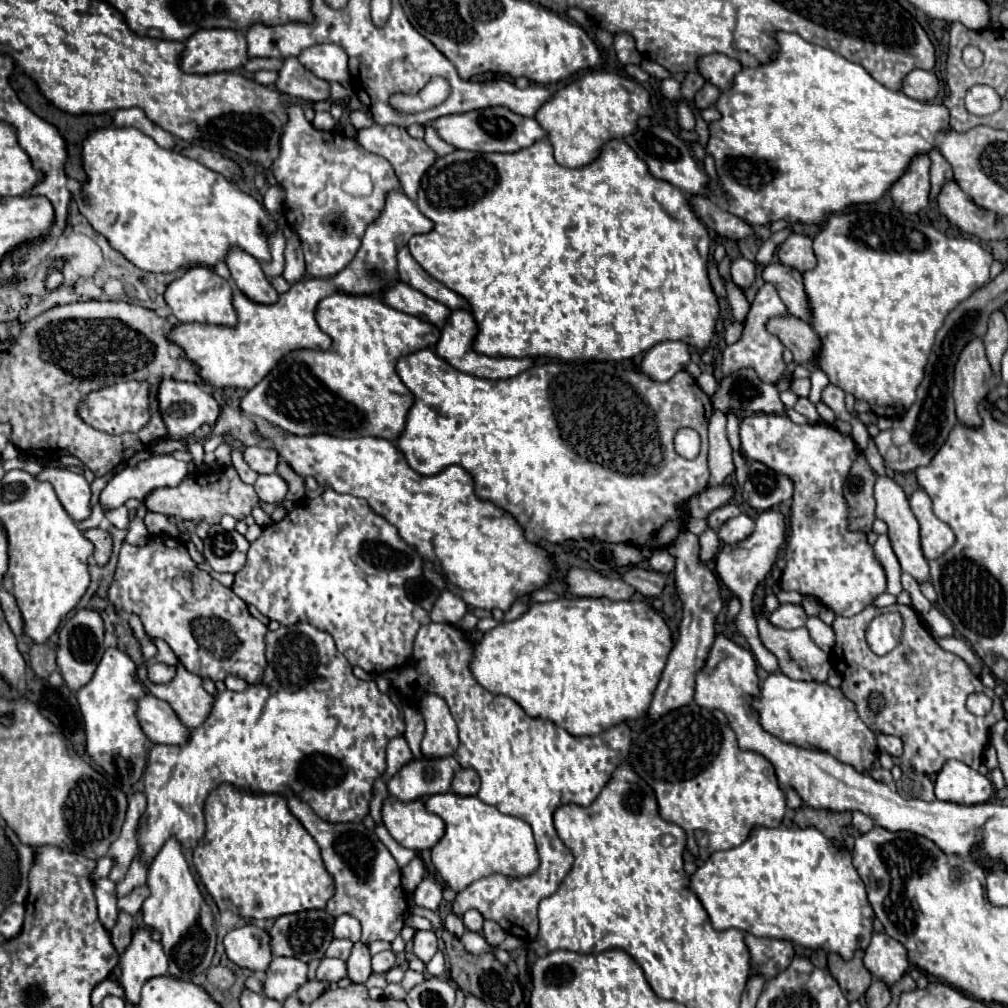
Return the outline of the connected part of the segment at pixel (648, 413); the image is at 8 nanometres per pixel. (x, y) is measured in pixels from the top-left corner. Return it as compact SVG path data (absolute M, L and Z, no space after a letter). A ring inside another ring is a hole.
M425 348L413 354L401 356L397 360L397 374L399 372L401 372L403 384L415 396L415 402L407 414L405 430L397 438L397 448L403 452L407 464L419 474L423 472L437 474L437 470L443 470L451 464L465 468L473 476L477 498L493 502L495 506L507 510L517 520L517 524L523 528L525 538L531 544L539 544L541 540L565 542L565 540L583 540L583 538L607 538L607 542L627 542L637 548L643 544L665 548L677 538L677 534L683 528L677 506L681 506L689 496L707 488L707 480L709 480L707 426L713 414L713 406L711 406L709 396L701 392L697 382L685 370L677 372L669 382L653 382L643 372L635 372L635 378L633 378L633 370L627 370L619 364L619 418L617 418L617 364L615 362L547 362L547 364L531 366L525 372L513 378L507 378L507 380L485 380L485 378L475 378L471 374L463 374L455 370L451 364L441 360L431 348ZM681 426L693 428L701 436L701 452L695 460L685 460L673 450L673 438Z

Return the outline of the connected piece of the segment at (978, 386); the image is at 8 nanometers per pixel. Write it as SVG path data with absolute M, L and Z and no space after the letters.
M973 338L957 358L955 364L955 386L953 400L957 408L957 418L965 426L979 426L981 418L977 414L977 404L987 396L991 382L991 366L985 356L985 346L981 338Z

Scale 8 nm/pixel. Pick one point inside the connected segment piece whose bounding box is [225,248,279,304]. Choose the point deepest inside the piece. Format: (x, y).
(245, 270)

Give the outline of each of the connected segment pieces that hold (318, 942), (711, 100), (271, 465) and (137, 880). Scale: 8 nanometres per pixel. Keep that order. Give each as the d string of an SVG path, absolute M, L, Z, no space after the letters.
M307 910L279 916L269 930L269 936L273 956L293 956L309 964L311 960L319 960L325 956L325 950L333 940L333 916L329 916L325 910Z
M705 82L705 86L695 96L695 104L697 104L697 108L709 108L715 104L717 96L719 96L719 90L713 84Z
M249 446L243 450L243 458L249 464L251 470L255 470L257 474L273 474L277 468L277 452L269 450L269 448L261 448L261 446Z
M137 856L137 858L131 862L131 866L129 866L129 870L127 870L127 874L125 874L125 878L117 884L115 892L117 892L119 898L121 898L121 896L127 896L133 888L145 884L145 880L147 880L147 866L141 864L141 862L139 862L139 856Z

